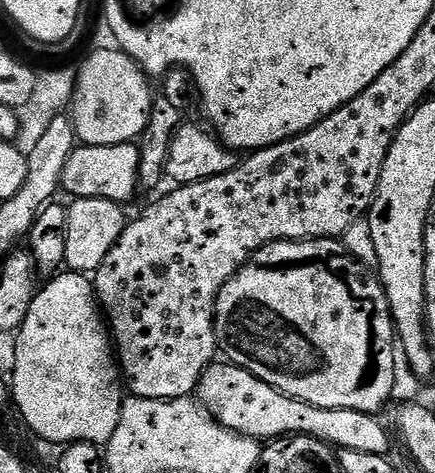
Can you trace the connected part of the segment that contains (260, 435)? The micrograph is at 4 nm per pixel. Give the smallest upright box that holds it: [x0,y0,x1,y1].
[196,365,390,457]

